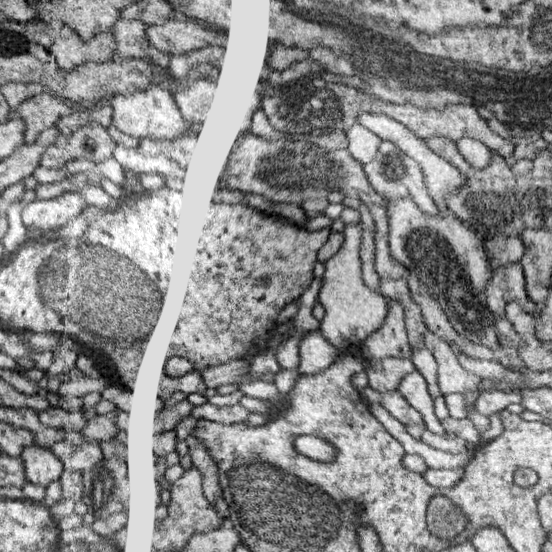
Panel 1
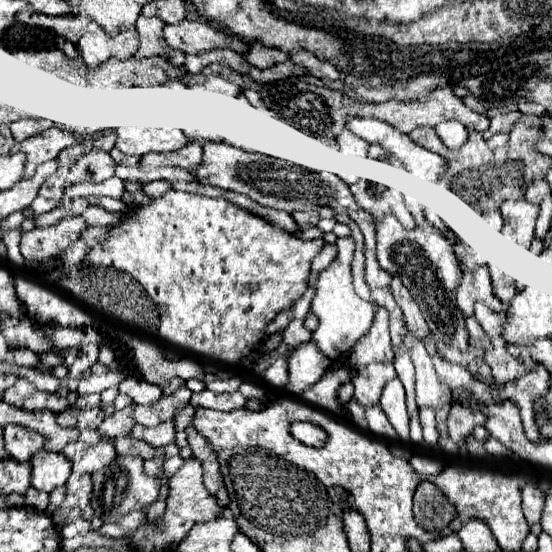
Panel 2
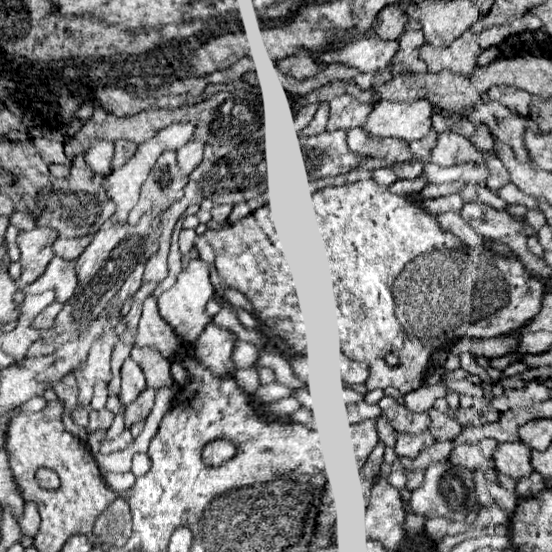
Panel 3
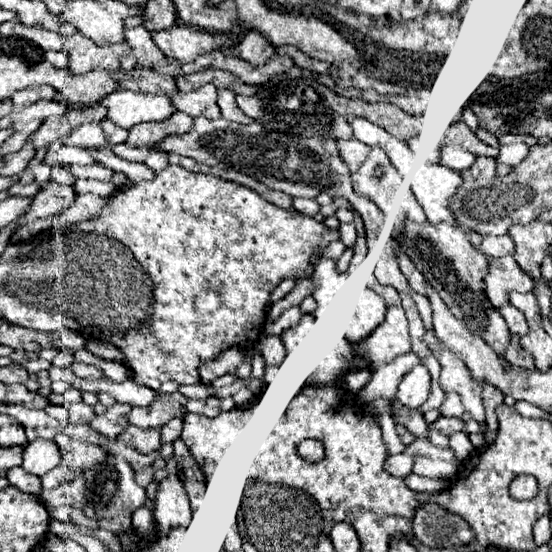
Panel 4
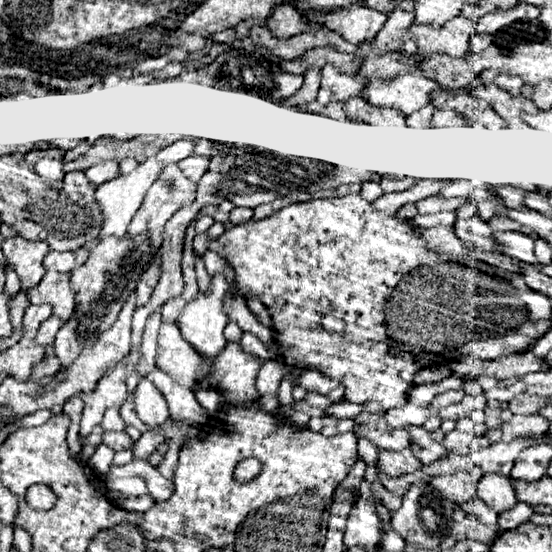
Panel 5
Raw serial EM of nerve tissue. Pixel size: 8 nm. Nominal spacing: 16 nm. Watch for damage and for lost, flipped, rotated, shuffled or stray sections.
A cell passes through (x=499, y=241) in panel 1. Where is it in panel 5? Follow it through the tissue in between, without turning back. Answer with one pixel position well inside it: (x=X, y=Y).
(x=64, y=262)

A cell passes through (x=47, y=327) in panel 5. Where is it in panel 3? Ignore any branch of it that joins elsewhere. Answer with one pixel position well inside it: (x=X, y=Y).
(x=46, y=319)

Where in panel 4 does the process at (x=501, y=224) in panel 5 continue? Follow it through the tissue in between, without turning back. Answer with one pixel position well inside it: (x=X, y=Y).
(x=30, y=189)

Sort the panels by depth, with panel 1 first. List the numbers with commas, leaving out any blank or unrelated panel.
1, 2, 3, 4, 5

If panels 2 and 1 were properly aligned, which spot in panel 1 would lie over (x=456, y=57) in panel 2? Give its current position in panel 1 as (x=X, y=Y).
(x=481, y=80)

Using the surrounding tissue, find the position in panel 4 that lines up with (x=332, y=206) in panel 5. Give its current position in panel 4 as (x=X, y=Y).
(x=198, y=181)

